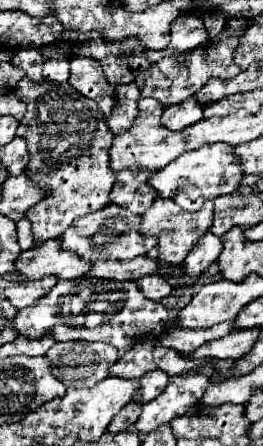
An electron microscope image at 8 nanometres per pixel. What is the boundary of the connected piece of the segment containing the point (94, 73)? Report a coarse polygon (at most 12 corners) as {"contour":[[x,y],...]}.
{"contour":[[72,57],[68,81],[94,101],[112,95],[102,65],[92,57]]}

